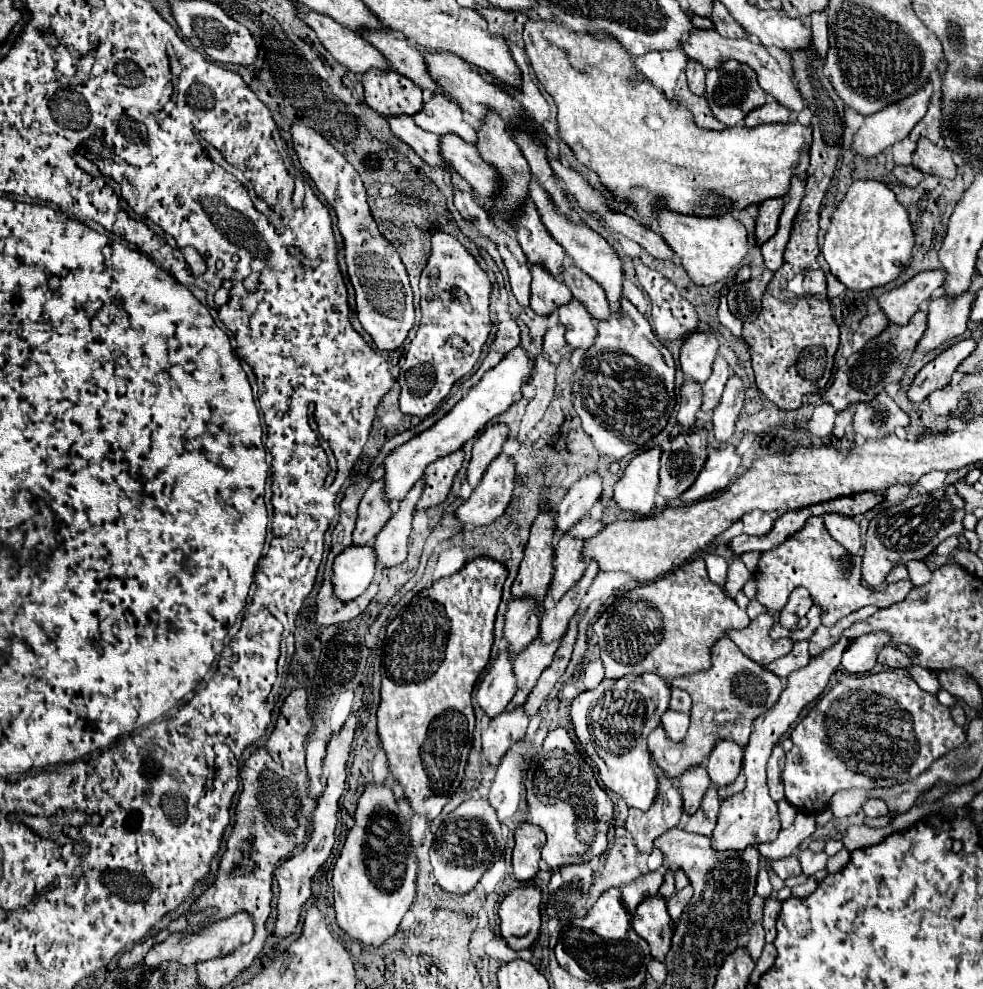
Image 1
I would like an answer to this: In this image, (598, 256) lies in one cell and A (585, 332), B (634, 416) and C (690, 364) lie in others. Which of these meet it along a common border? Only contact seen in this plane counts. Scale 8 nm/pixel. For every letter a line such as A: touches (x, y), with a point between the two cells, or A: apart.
A: apart
B: touches (619, 307)
C: apart

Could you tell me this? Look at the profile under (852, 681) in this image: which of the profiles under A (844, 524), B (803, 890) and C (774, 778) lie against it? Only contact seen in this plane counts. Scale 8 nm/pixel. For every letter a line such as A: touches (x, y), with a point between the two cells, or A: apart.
A: apart
B: apart
C: touches (781, 776)

